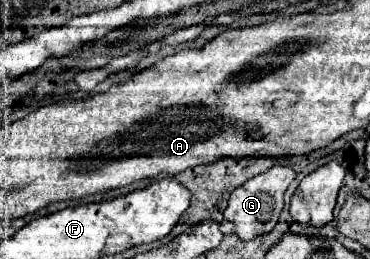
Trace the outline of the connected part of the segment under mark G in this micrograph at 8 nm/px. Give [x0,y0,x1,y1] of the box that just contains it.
[224,165,296,241]

